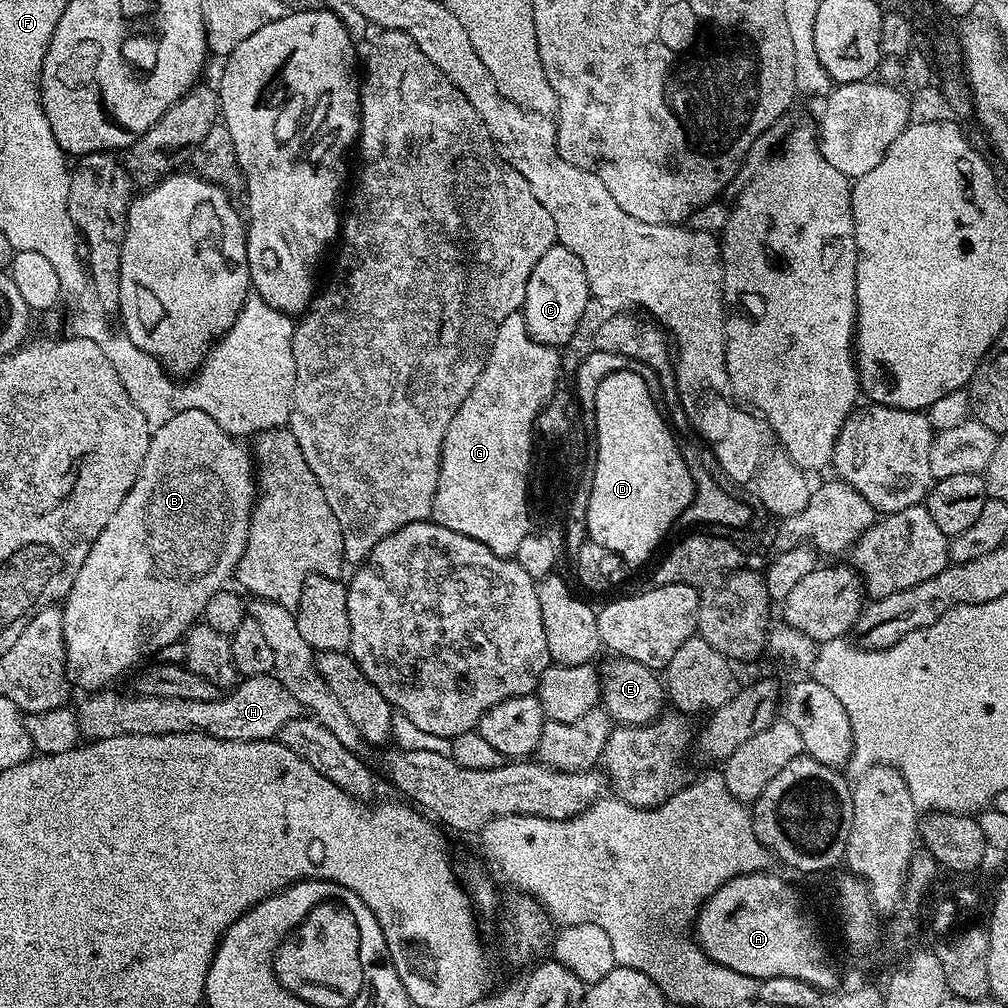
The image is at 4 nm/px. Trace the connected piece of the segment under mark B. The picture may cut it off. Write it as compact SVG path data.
M182 410L182 414L174 414L170 422L153 431L152 445L146 454L146 462L142 466L140 476L134 482L122 506L118 506L118 514L114 514L114 518L106 522L106 530L98 534L90 554L86 554L86 562L82 562L82 570L78 570L74 586L62 604L64 648L68 651L67 674L74 678L75 687L77 684L80 688L88 688L86 690L103 689L113 683L111 680L115 676L120 676L127 668L134 667L148 651L156 654L161 648L179 641L184 633L203 617L206 602L210 602L210 598L214 598L214 594L233 579L236 567L240 565L240 559L248 545L252 509L256 506L258 495L258 480L257 477L256 480L252 477L252 460L248 457L247 450L240 444L243 443L237 437L224 432L222 426L218 426L218 422L214 422L214 418L210 418L210 414L202 410Z

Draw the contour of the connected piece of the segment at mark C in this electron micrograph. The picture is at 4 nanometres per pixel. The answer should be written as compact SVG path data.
M558 242L553 244L542 258L538 258L538 266L530 270L530 282L526 282L522 315L528 332L540 344L561 346L575 334L588 308L588 300L588 279L582 262L578 262L578 254L566 250Z

